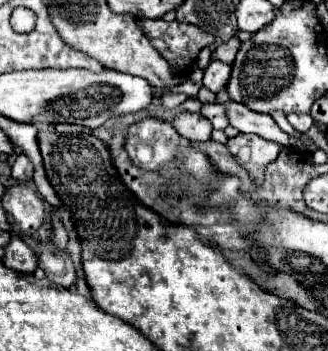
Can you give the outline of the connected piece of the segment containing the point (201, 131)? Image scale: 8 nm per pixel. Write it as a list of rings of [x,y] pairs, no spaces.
[[[183,111],[183,113],[179,113],[173,119],[173,125],[179,131],[179,135],[189,139],[189,141],[201,143],[201,141],[211,139],[213,127],[211,127],[209,119],[205,119],[201,113],[187,113],[187,111]]]

